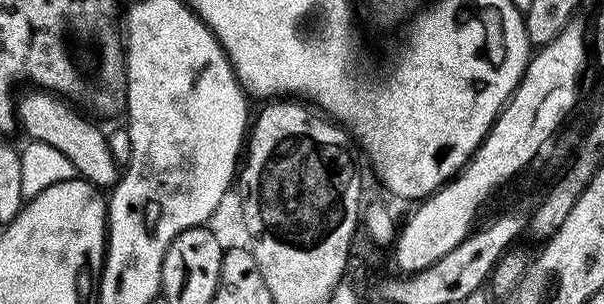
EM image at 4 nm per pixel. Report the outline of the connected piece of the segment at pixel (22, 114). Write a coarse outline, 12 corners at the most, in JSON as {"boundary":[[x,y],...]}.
{"boundary":[[32,91],[22,129],[102,191],[122,176],[107,137],[63,98]]}

